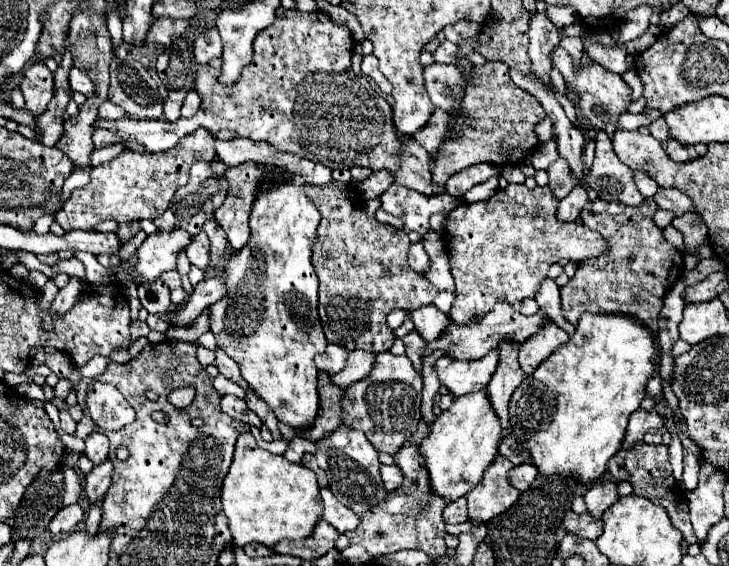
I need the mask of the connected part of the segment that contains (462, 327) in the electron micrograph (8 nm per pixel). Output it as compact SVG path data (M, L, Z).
M497 302L493 306L493 310L489 310L481 320L469 322L469 324L455 324L453 320L447 324L447 328L441 332L441 336L433 342L427 342L425 350L423 350L423 358L431 356L435 350L441 350L445 356L449 358L457 358L461 362L471 362L471 360L479 360L485 354L489 354L491 350L499 348L501 342L525 342L531 336L535 336L537 332L543 330L547 322L547 314L543 308L539 308L537 314L533 316L523 316L521 312L513 310L513 306L509 302Z

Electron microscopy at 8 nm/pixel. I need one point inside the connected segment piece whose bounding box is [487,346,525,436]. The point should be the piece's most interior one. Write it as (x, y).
(507, 377)

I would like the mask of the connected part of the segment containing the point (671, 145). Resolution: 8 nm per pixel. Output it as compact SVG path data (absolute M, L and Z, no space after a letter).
M675 140L667 142L667 154L675 162L691 162L707 154L707 146L681 146Z

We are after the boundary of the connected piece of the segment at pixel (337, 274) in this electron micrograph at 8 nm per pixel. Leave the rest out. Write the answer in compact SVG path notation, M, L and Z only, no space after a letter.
M331 182L323 186L305 186L307 198L317 206L321 212L321 222L317 228L317 238L313 244L311 262L319 278L319 318L325 330L325 336L331 344L347 346L347 350L371 350L371 352L387 352L393 342L395 334L387 324L387 314L393 308L415 310L425 304L431 304L437 296L437 288L407 264L409 254L409 238L403 230L377 222L375 218L367 218L363 208L355 208L355 192L357 188L345 182Z

